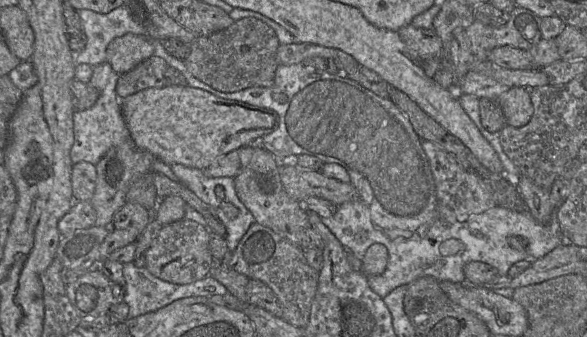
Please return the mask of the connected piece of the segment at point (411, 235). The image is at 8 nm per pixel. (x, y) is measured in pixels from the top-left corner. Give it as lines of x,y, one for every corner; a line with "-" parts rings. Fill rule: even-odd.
163,47
156,51
155,55
179,70
184,75
187,85
191,87
205,90
220,98
242,101
274,111
277,114
277,126
274,131
262,136
257,145
282,161
282,165
296,164
297,156
306,154
317,157
323,163
337,163
347,170
350,176
349,183
356,189
357,198
339,205
333,216
321,219
344,248
360,260
374,243
380,243
387,248
388,264
385,271
380,275
366,276
370,288
382,299
396,287
408,285
424,276
431,276
439,282
465,283
464,266
472,261
487,263
494,267
499,275
505,276
514,263
527,257
533,262
562,244
556,211
546,224
537,222
527,208
512,210
499,206
483,213
472,214
463,222
444,221
438,212
435,182
429,160
422,147
422,139
413,129
407,116
393,101
376,95
350,77
330,74
301,63
280,64
270,87
254,86
236,92
221,92
197,79
188,71
184,60
170,55
-
511,235
527,239
526,250
510,247
507,238

